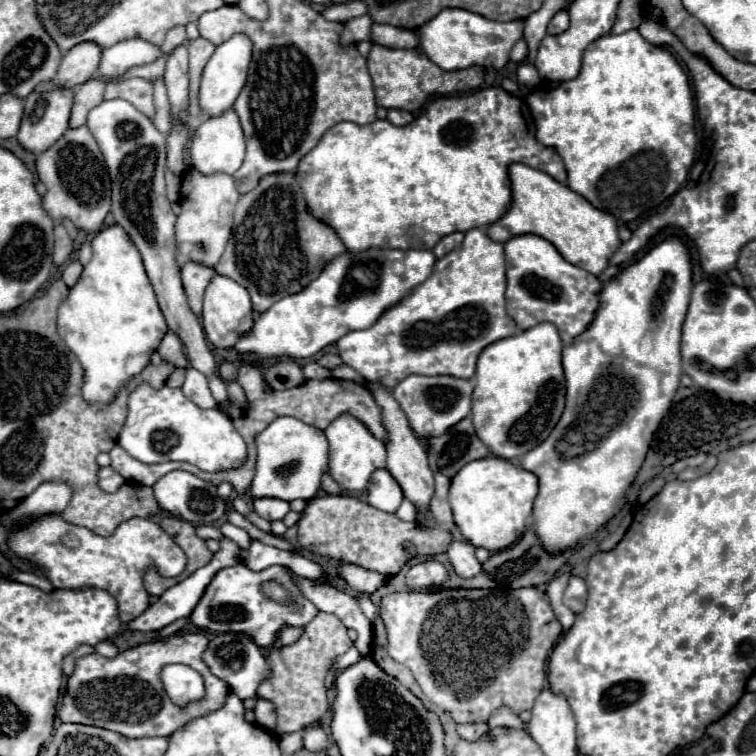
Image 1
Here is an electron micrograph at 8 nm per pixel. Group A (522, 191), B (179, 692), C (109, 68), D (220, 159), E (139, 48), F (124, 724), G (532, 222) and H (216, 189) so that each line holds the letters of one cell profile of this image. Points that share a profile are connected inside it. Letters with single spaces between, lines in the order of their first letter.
A G
B
C E
D
F
H

